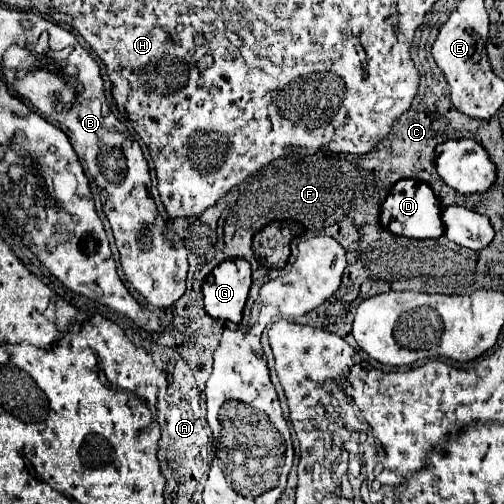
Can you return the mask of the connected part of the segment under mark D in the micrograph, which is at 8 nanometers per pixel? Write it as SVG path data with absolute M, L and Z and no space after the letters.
M398 180L388 198L384 200L380 208L380 224L392 232L394 236L406 236L406 238L438 238L444 234L444 226L440 226L440 200L432 194L430 186L418 180Z

